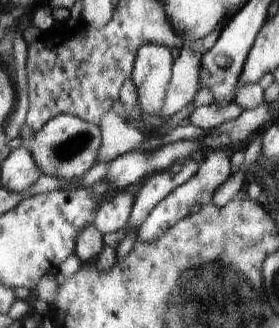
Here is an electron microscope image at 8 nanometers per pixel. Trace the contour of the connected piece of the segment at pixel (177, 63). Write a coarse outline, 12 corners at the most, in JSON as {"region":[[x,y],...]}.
{"region":[[182,47],[160,116],[176,114],[200,89],[200,56]]}

